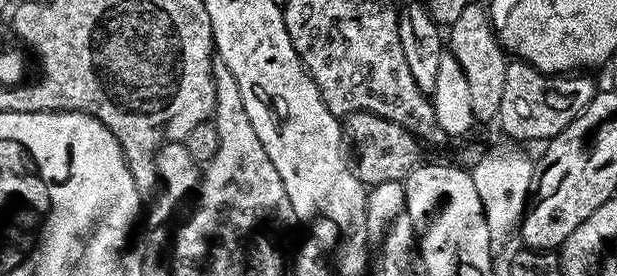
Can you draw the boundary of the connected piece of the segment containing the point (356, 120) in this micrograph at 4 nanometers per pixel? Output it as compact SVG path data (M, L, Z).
M353 112L351 116L345 117L344 132L352 145L356 171L364 185L373 186L389 180L405 181L406 175L418 167L423 159L423 145L413 134L404 130L404 126L396 126L396 122L388 122L388 118L380 118L371 112Z

